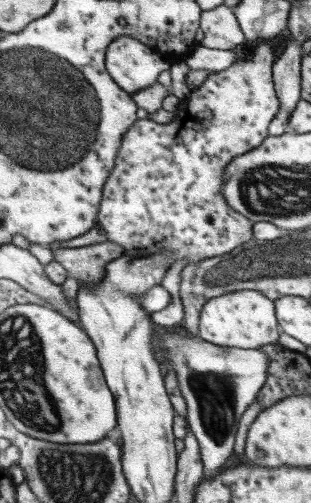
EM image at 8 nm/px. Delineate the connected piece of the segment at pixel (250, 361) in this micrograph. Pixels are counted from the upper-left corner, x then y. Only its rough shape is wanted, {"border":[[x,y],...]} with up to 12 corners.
{"border":[[184,332],[161,339],[212,480],[270,360]]}

